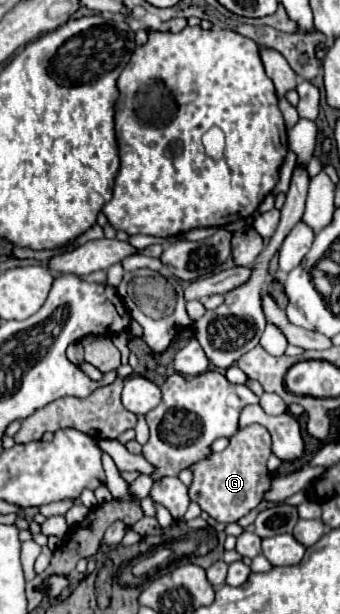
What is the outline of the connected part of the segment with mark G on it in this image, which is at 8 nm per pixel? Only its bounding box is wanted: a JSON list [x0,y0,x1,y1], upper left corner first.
[188,425,272,523]

